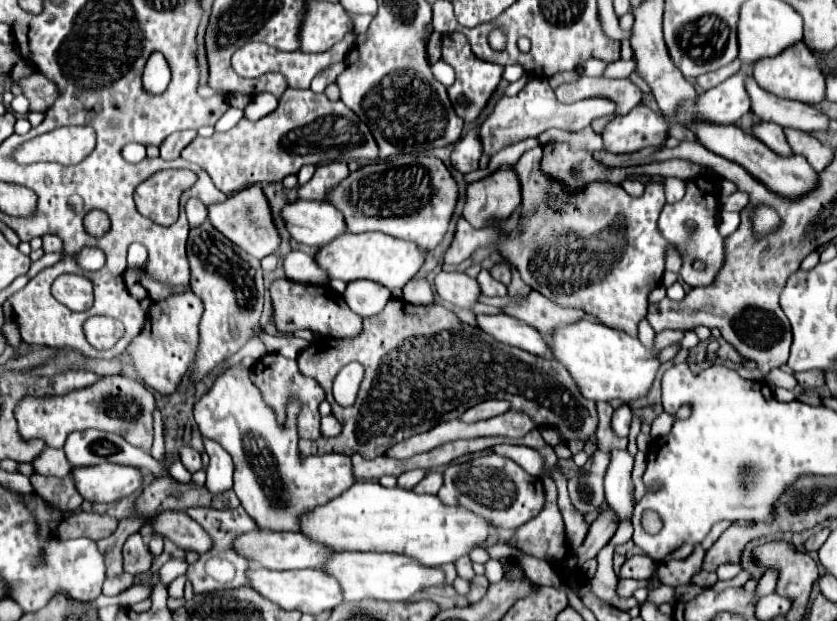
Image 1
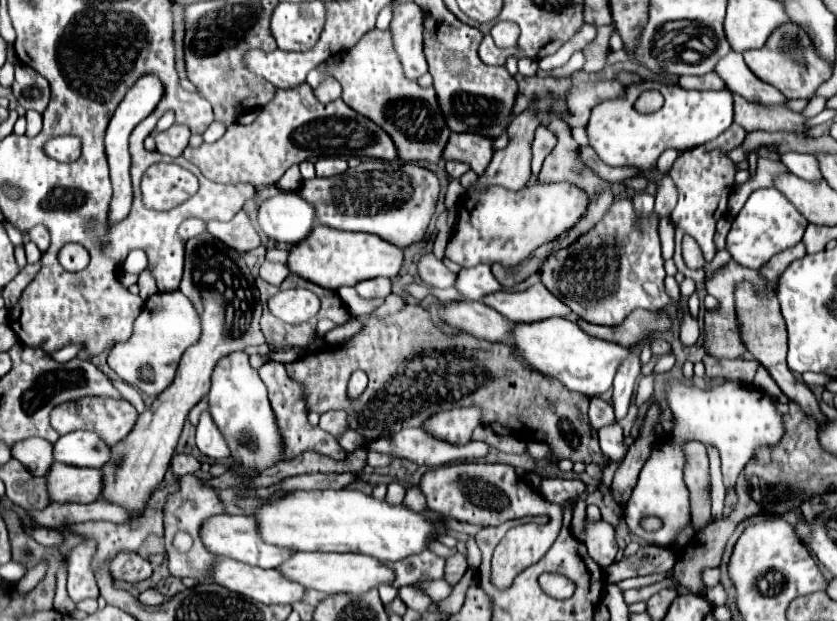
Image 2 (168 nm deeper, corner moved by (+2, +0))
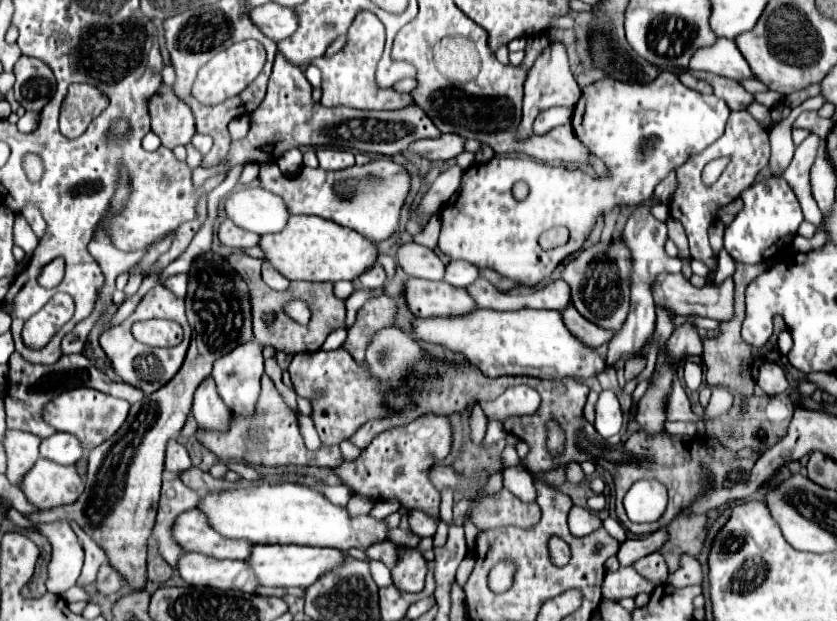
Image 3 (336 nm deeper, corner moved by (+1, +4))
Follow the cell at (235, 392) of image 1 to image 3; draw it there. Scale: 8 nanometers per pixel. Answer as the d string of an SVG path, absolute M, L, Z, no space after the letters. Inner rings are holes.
M256 339L236 347L228 355L216 359L212 377L216 381L218 395L226 403L226 407L232 411L234 417L250 419L256 413L256 401L260 397L260 377L264 373L264 359L262 359L262 349Z

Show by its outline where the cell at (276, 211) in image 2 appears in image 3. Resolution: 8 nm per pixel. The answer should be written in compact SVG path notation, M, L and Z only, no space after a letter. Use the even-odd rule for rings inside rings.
M262 187L234 191L226 199L226 213L238 227L258 235L280 233L290 219L284 199Z

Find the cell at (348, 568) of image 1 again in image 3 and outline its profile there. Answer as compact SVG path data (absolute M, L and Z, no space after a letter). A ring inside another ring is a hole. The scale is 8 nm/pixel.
M256 545L252 549L252 559L248 559L250 567L256 571L260 585L264 587L310 587L316 583L326 571L344 565L346 553L330 547L306 547L306 545Z

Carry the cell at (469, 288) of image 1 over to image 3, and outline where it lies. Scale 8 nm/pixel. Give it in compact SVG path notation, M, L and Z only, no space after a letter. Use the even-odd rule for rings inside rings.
M406 243L398 249L396 257L400 267L410 277L428 279L428 281L440 281L444 277L446 265L430 247L424 247L418 243Z

